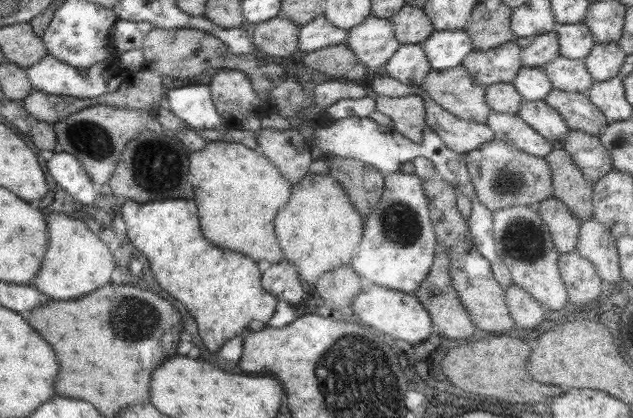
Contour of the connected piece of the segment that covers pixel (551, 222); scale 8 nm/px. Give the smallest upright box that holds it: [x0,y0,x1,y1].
[539,197,581,255]

